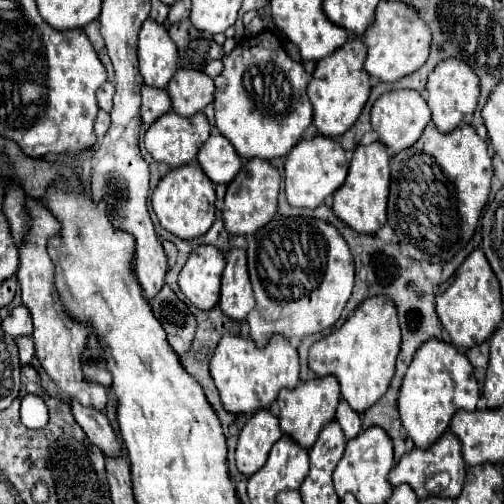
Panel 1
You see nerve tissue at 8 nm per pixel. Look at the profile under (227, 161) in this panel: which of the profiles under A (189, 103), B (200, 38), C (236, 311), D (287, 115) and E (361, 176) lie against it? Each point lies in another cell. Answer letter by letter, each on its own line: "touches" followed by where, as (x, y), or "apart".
A: apart
B: apart
C: apart
D: touches (230, 143)
E: apart

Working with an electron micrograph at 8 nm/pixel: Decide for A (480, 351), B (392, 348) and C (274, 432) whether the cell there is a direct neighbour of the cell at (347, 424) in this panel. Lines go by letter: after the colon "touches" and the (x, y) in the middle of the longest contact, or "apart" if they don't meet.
A: apart
B: touches (351, 406)
C: apart

